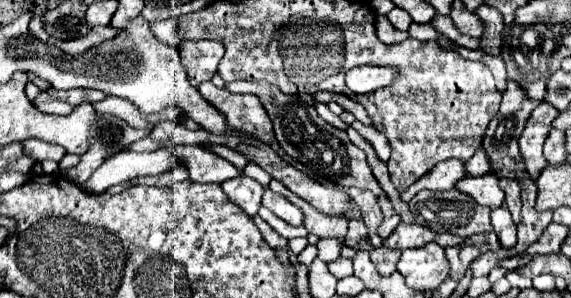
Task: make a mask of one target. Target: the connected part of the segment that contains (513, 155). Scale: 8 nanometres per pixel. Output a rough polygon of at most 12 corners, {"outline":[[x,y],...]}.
{"outline":[[507,80],[501,108],[491,120],[483,148],[493,172],[503,174],[505,160],[521,174],[517,140],[531,112],[517,82]]}

